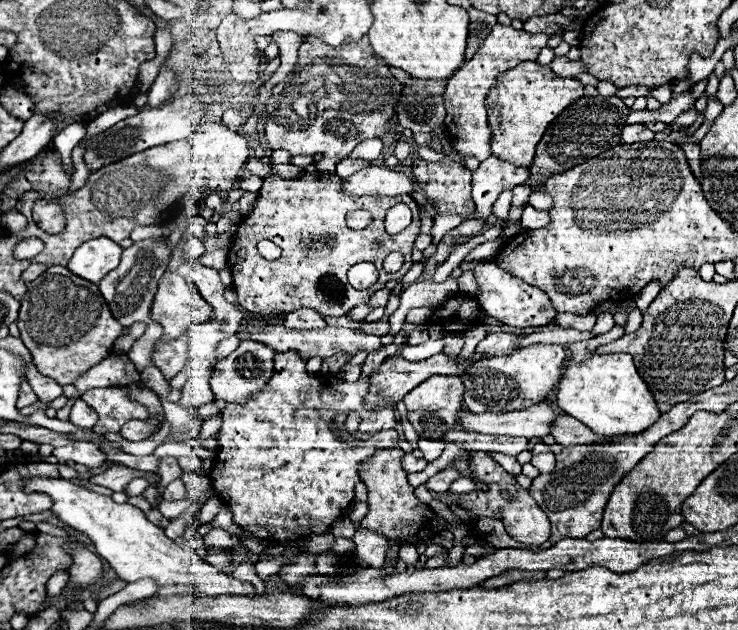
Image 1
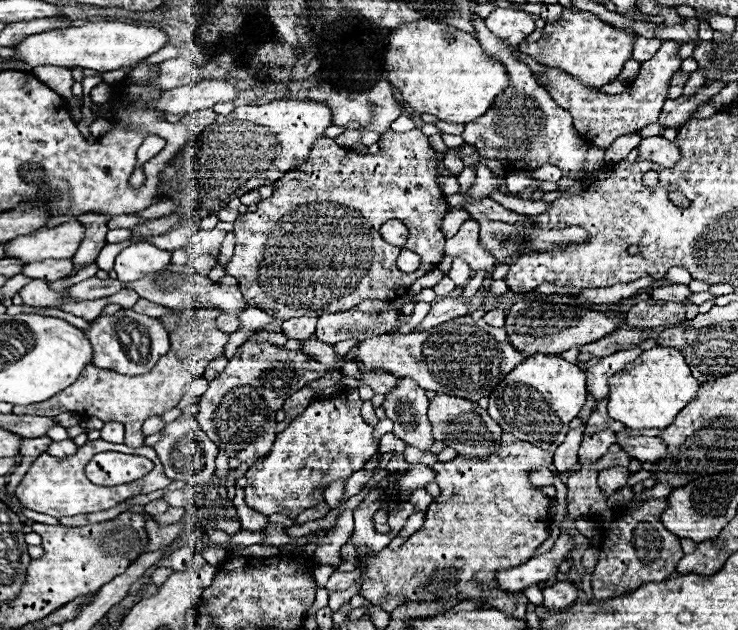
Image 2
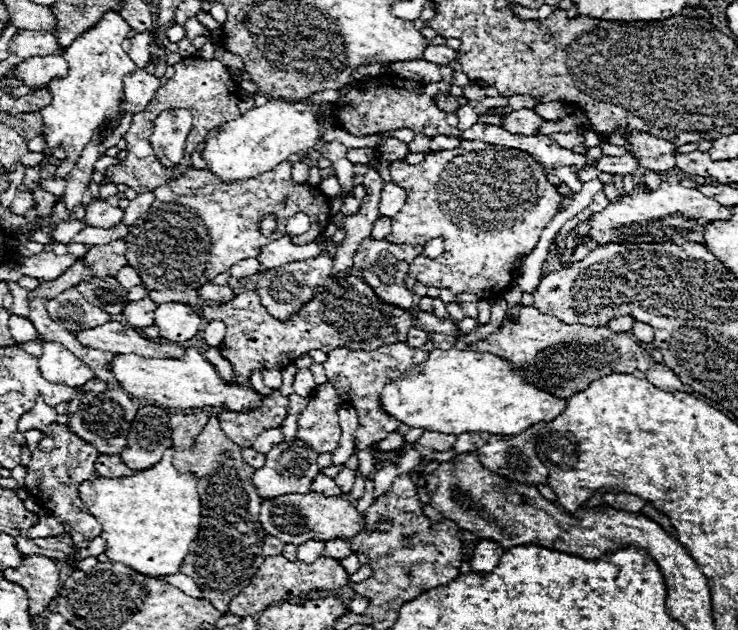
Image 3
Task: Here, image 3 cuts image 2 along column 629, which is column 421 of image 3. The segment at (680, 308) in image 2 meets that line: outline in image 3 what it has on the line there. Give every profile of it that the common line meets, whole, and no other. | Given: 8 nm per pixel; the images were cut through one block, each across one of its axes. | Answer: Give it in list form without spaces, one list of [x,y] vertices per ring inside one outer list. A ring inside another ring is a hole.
[[[419,311],[416,315],[416,325],[424,330],[432,330],[432,332],[446,332],[446,334],[452,334],[458,338],[458,326],[452,322],[452,320],[438,320],[434,316],[434,312]]]

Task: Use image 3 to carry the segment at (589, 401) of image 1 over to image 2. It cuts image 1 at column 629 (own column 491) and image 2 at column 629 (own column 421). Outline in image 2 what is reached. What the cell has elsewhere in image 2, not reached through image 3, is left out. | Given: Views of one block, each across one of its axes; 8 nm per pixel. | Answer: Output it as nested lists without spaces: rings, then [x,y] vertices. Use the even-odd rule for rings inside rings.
[[[656,346],[652,350],[644,350],[640,358],[636,358],[624,372],[618,372],[610,380],[610,398],[608,398],[608,414],[612,420],[622,422],[626,428],[668,428],[678,412],[690,404],[698,396],[700,382],[690,374],[684,356],[676,348]]]

